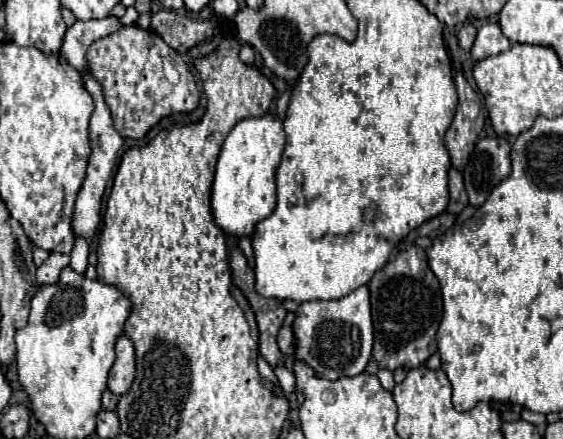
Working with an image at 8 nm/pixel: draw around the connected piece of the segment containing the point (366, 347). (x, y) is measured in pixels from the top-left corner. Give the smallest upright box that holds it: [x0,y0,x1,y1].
[293,286,373,382]

